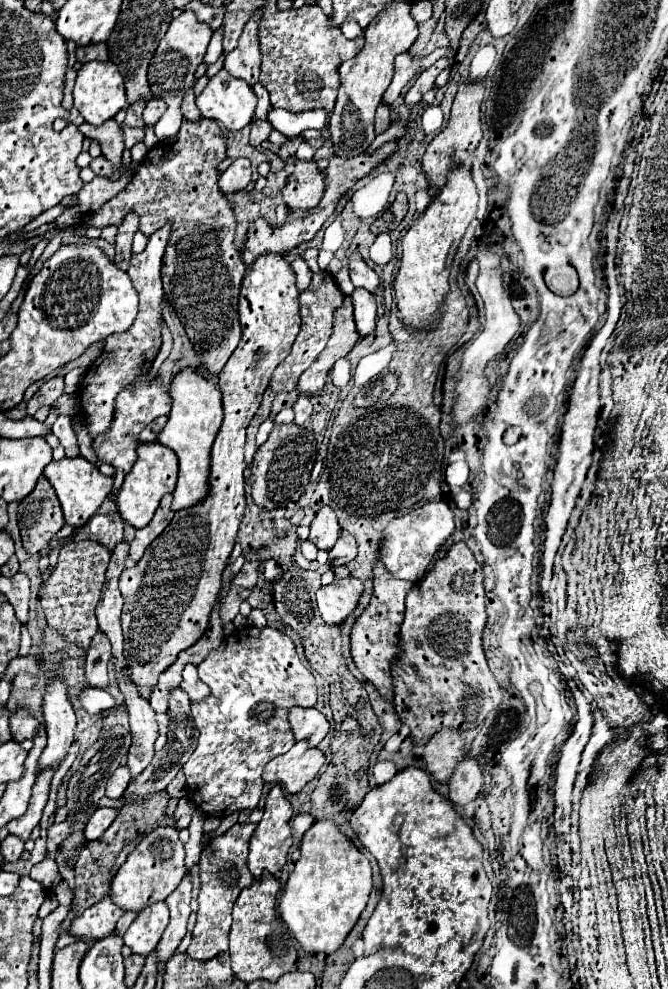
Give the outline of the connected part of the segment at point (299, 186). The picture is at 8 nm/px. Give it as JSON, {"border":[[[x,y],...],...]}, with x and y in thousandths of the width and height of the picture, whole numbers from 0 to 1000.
{"border":[[[445,163],[421,197],[436,213],[475,209],[487,191],[487,179],[472,163]]]}

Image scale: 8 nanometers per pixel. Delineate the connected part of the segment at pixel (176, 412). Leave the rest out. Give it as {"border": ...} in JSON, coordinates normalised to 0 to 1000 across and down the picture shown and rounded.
{"border":[[[274,373],[265,377],[253,389],[259,412],[253,418],[253,426],[247,434],[238,438],[235,446],[247,452],[259,454],[268,462],[268,484],[259,496],[259,517],[271,517],[301,509],[313,501],[313,476],[316,476],[316,452],[319,444],[334,426],[331,412],[331,395],[322,387],[307,381],[289,377],[286,373]]]}

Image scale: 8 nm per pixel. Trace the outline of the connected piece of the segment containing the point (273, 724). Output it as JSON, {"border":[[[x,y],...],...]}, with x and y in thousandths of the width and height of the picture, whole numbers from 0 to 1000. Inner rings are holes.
{"border":[[[376,632],[373,638],[367,638],[364,642],[349,642],[349,644],[343,644],[331,654],[319,656],[319,658],[307,664],[307,668],[304,668],[301,672],[295,672],[295,676],[298,676],[298,685],[313,693],[316,703],[313,703],[307,709],[301,709],[301,711],[289,711],[289,713],[286,713],[286,727],[292,729],[292,733],[295,733],[295,737],[298,737],[301,743],[298,743],[298,749],[295,749],[295,755],[292,755],[292,759],[289,759],[289,763],[286,763],[283,769],[274,774],[274,782],[277,782],[277,786],[280,786],[280,806],[295,814],[298,820],[304,820],[307,824],[316,824],[316,826],[340,826],[340,824],[349,822],[349,820],[382,818],[385,812],[388,812],[391,800],[394,800],[394,788],[391,788],[394,776],[397,776],[409,765],[430,761],[430,759],[442,753],[439,739],[436,739],[436,733],[433,733],[433,717],[442,715],[442,713],[448,713],[448,715],[469,715],[472,709],[475,709],[472,687],[469,687],[466,678],[451,670],[448,662],[442,660],[439,648],[436,648],[427,640],[421,640],[421,638],[409,636],[409,634],[391,634],[391,636],[388,636],[388,634],[379,634],[379,632]]]}

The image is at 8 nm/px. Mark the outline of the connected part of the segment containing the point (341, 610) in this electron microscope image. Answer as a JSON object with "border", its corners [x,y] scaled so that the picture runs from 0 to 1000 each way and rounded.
{"border":[[[528,581],[501,585],[496,592],[478,594],[472,604],[484,628],[493,632],[507,632],[531,616],[540,598],[543,589]]]}

